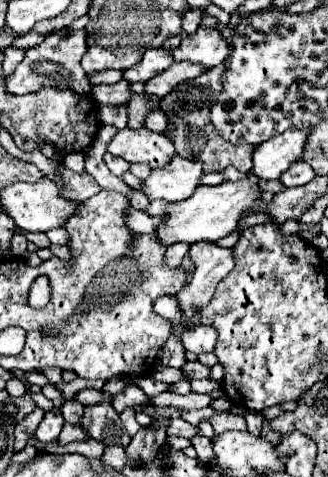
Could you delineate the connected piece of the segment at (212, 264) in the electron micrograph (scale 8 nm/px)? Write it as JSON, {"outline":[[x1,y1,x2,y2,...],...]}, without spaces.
{"outline":[[214,243,190,245,190,259,194,261,196,268,193,277,190,283,176,294,186,317,182,325,174,325,174,333,178,335,182,335,182,331,190,325,190,317,210,302,220,279,224,279,234,267,232,251,222,249]]}

